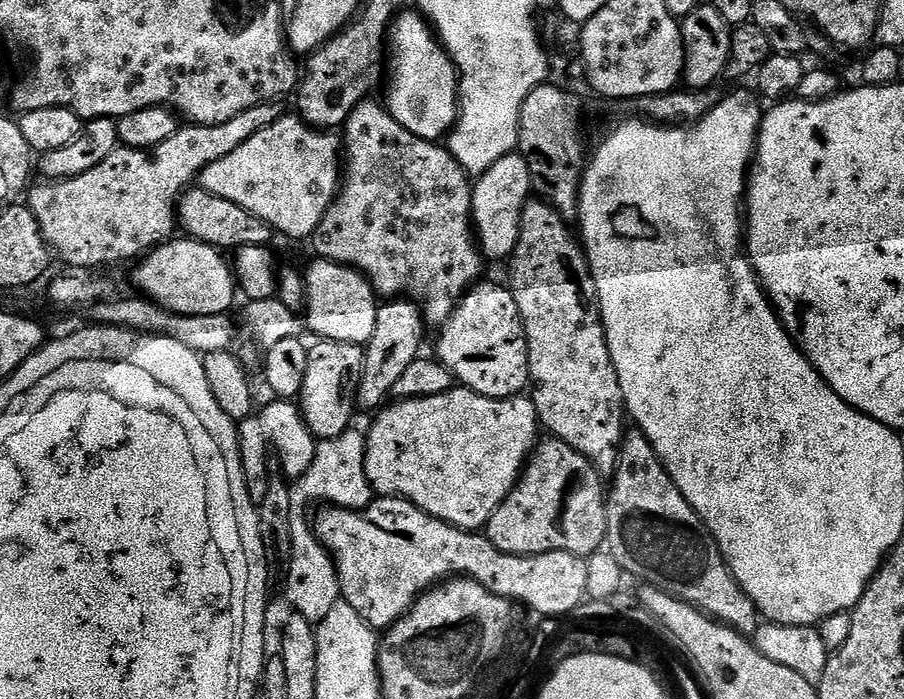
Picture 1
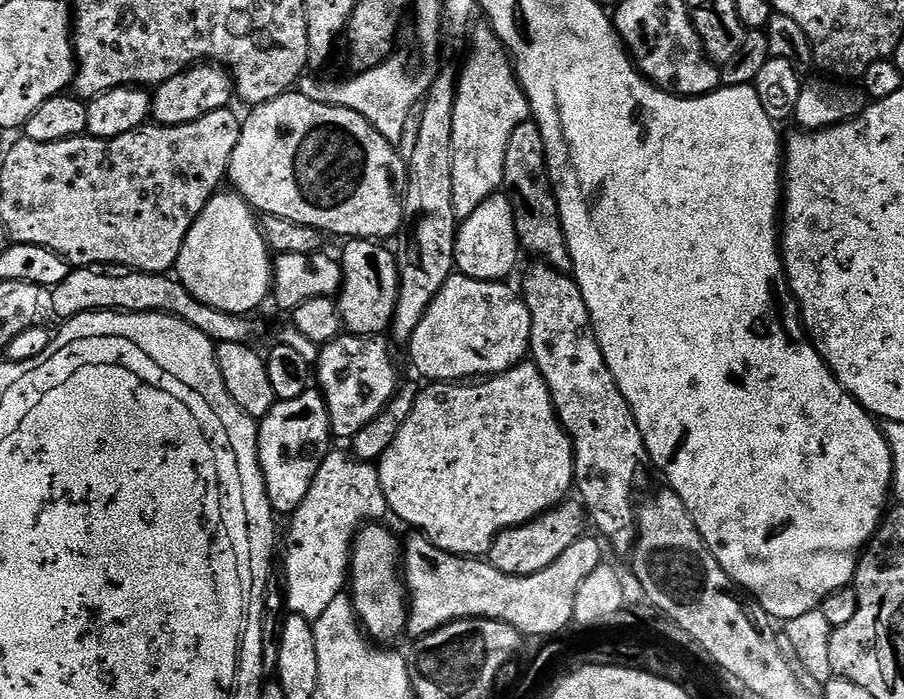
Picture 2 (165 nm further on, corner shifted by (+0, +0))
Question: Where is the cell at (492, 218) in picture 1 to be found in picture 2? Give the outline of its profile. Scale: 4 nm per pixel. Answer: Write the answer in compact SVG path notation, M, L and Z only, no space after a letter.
M499 192L492 195L472 215L459 221L456 230L455 266L459 275L504 282L515 270L520 254L522 255L522 247L516 229L516 206L513 199L505 194L507 193Z

